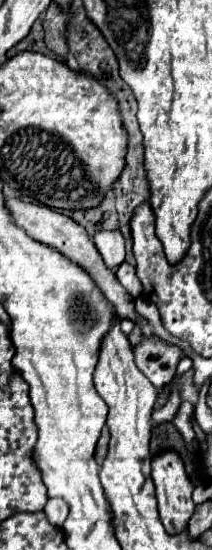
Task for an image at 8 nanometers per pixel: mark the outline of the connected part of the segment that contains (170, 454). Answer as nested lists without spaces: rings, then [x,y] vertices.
[[[175,450],[157,452],[151,460],[151,468],[159,502],[159,518],[169,534],[177,534],[179,528],[187,526],[195,510],[192,500],[194,486]]]

